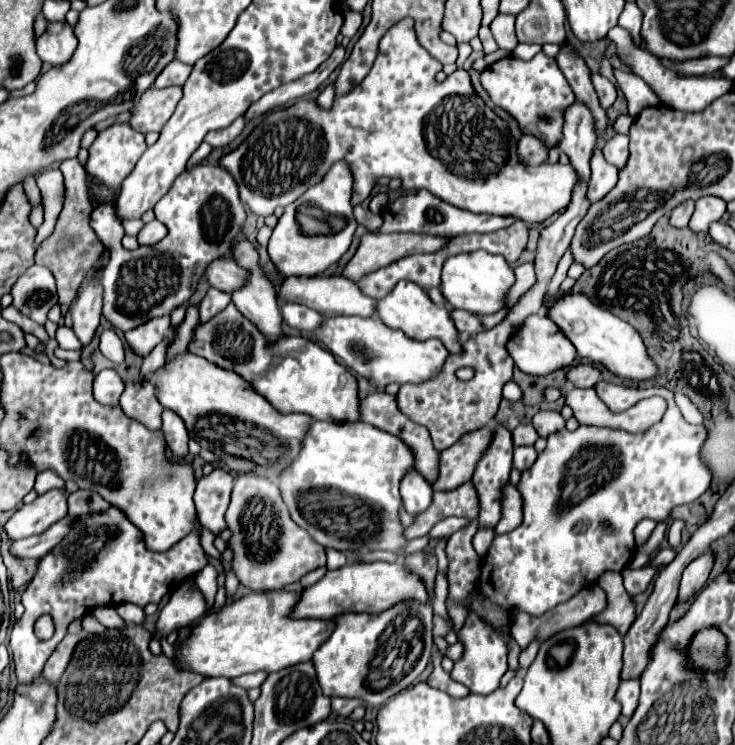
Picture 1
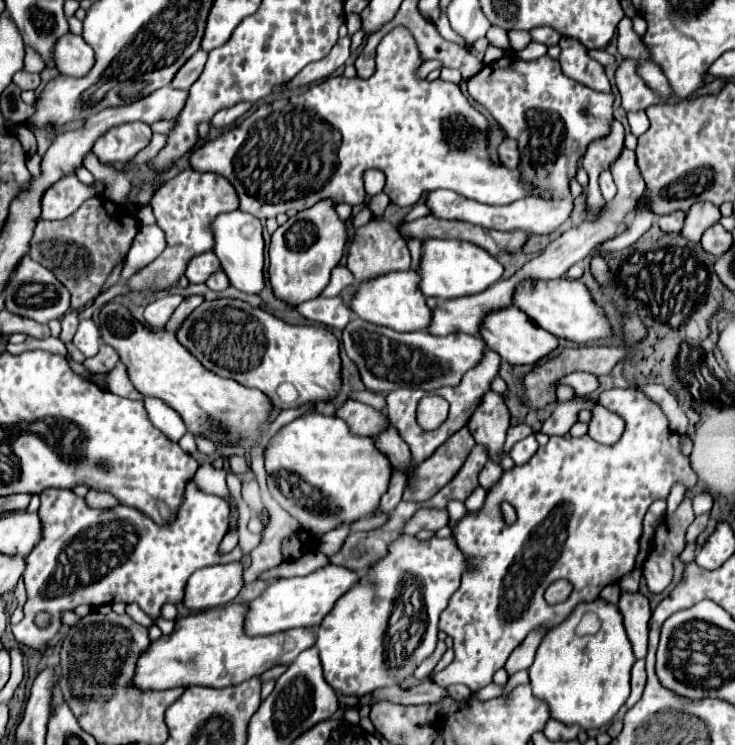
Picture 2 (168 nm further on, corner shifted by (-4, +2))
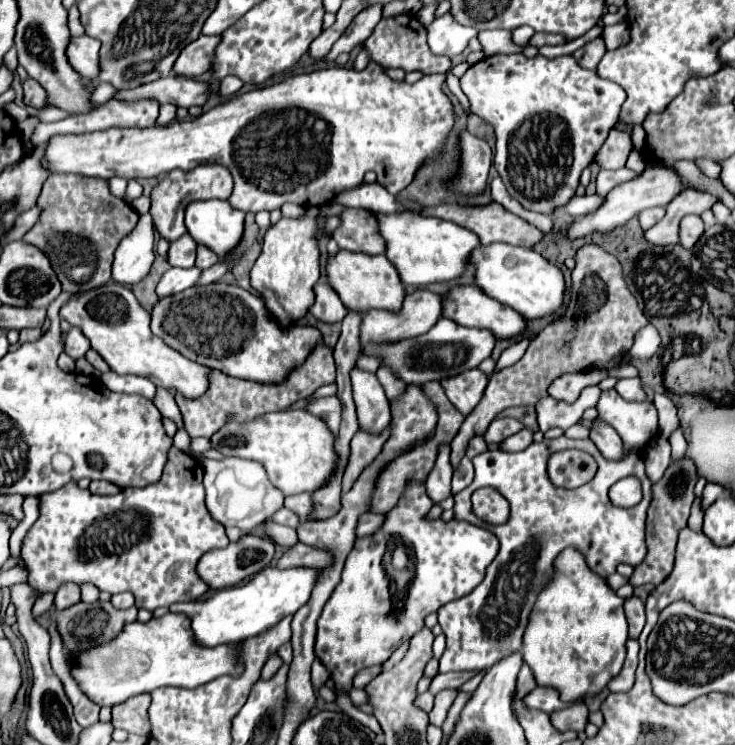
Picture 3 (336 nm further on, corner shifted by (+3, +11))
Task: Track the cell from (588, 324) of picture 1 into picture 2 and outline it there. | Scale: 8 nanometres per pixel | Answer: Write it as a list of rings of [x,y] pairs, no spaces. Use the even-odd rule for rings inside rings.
[[[559,278],[559,280],[523,280],[513,294],[513,306],[523,310],[537,326],[551,332],[557,338],[565,338],[577,344],[587,344],[593,340],[607,338],[611,334],[609,322],[603,310],[591,300],[587,286],[581,280]]]

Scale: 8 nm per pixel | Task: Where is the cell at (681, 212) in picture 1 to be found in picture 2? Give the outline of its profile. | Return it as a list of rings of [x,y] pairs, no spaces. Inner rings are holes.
[[[673,212],[673,214],[661,216],[661,218],[657,220],[659,228],[661,228],[663,232],[667,232],[667,234],[679,232],[679,230],[683,228],[683,222],[685,222],[685,212]]]

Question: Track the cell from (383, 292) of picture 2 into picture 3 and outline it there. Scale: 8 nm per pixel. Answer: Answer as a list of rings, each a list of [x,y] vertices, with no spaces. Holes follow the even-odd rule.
[[[340,251],[336,257],[328,259],[326,265],[328,283],[336,289],[342,303],[356,313],[368,313],[370,309],[382,309],[398,313],[404,301],[404,285],[400,275],[384,255],[364,255],[364,253],[350,253]]]

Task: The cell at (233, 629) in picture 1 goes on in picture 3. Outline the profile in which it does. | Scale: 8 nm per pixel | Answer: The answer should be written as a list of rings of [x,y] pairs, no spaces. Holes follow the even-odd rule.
[[[166,613],[160,619],[148,623],[134,621],[126,625],[116,641],[96,647],[88,653],[80,653],[72,667],[72,677],[78,687],[100,707],[112,707],[126,699],[152,693],[158,687],[198,687],[220,675],[240,677],[244,663],[240,659],[240,641],[216,647],[202,647],[196,643],[190,617],[184,613]]]

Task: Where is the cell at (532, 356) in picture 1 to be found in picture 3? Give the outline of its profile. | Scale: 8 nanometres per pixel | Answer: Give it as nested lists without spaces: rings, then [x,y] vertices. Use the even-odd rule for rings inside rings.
[[[466,285],[466,287],[454,287],[446,297],[444,297],[444,317],[450,317],[452,321],[464,325],[464,327],[474,327],[474,329],[488,329],[492,335],[500,339],[512,339],[520,337],[526,333],[528,323],[524,317],[520,317],[514,309],[498,303],[496,299],[488,297],[478,285]]]

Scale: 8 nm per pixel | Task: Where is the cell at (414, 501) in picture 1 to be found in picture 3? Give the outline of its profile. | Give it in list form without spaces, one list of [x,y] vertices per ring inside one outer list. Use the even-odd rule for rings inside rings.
[[[356,367],[350,371],[350,377],[360,431],[380,435],[390,425],[392,419],[384,387],[378,383],[374,373],[366,373]]]

